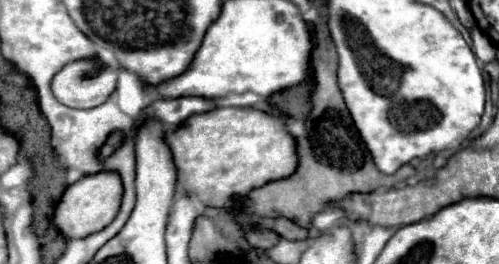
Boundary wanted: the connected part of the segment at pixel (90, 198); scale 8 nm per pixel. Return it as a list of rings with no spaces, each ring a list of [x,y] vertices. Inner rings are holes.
[[[96,172],[96,176],[84,176],[66,188],[66,192],[54,212],[52,222],[68,240],[84,238],[94,232],[100,232],[116,218],[116,212],[120,212],[122,194],[124,194],[124,186],[120,184],[118,172]]]

